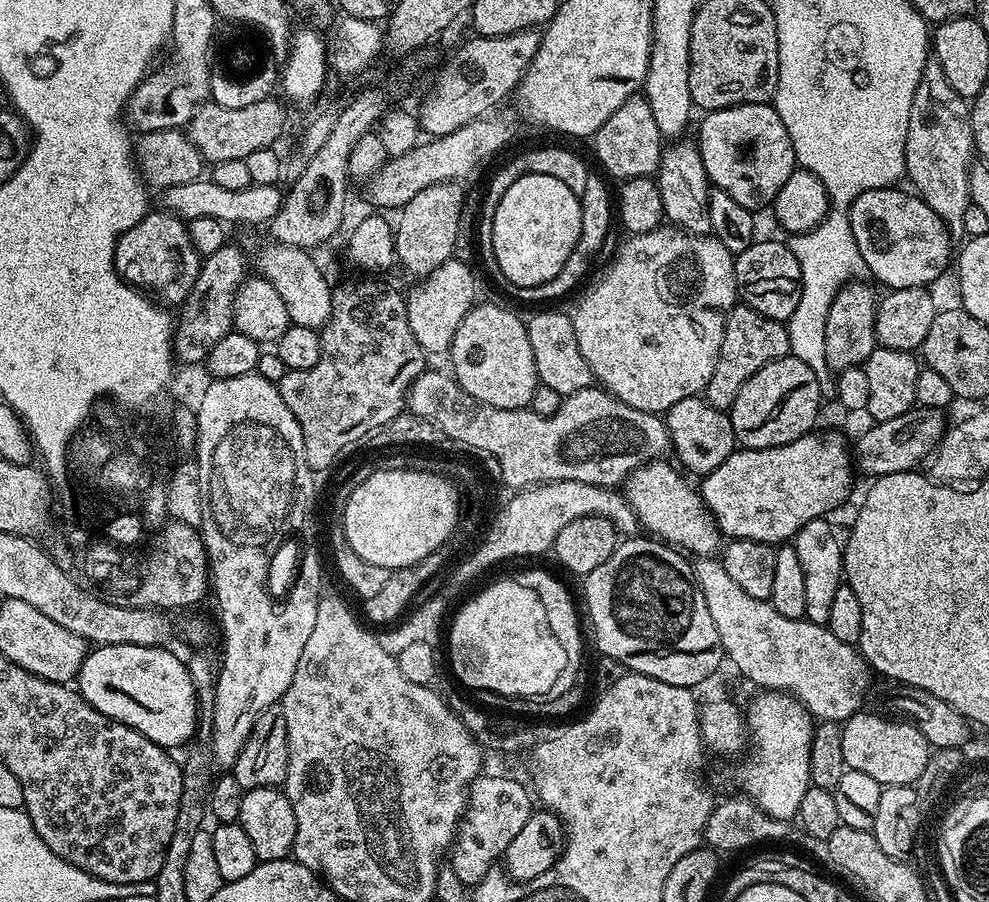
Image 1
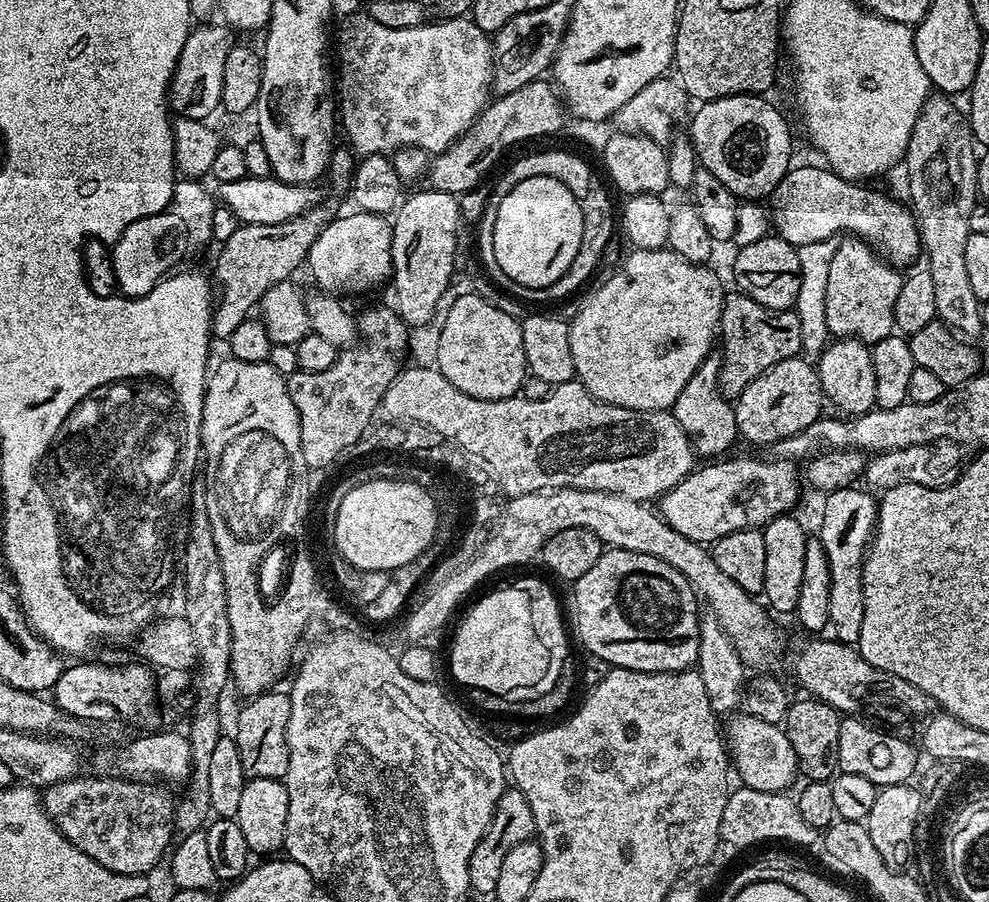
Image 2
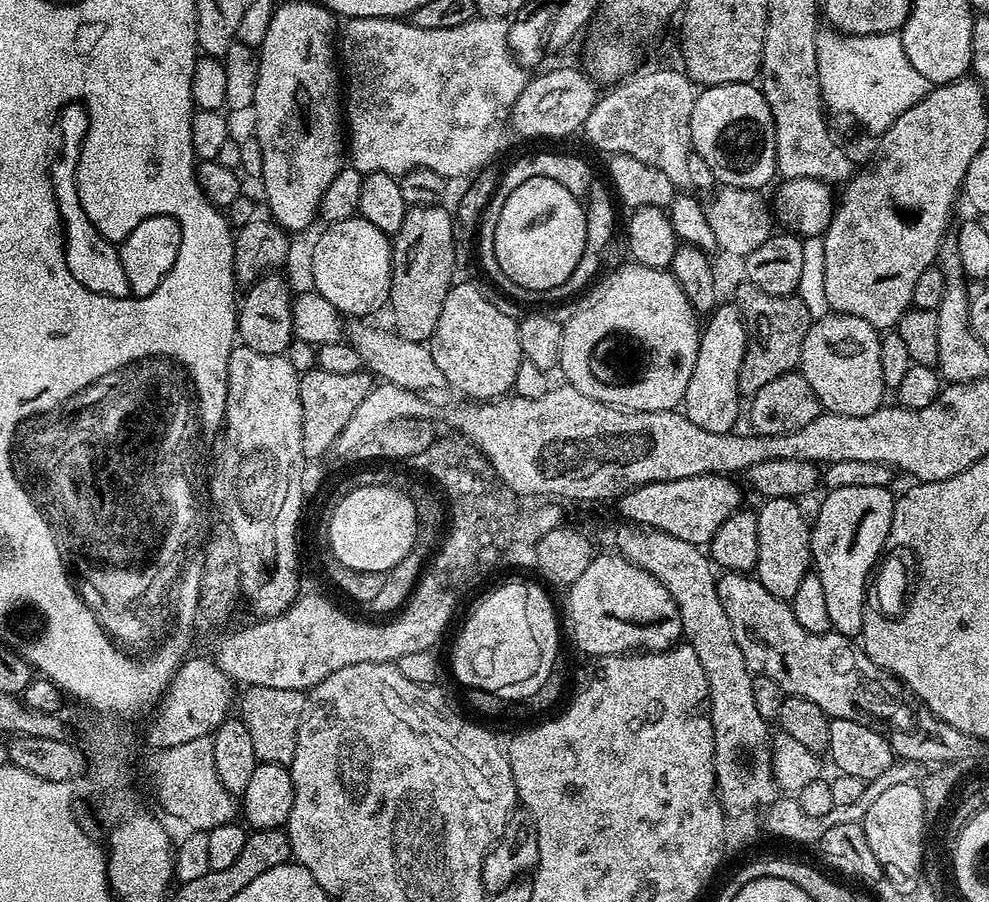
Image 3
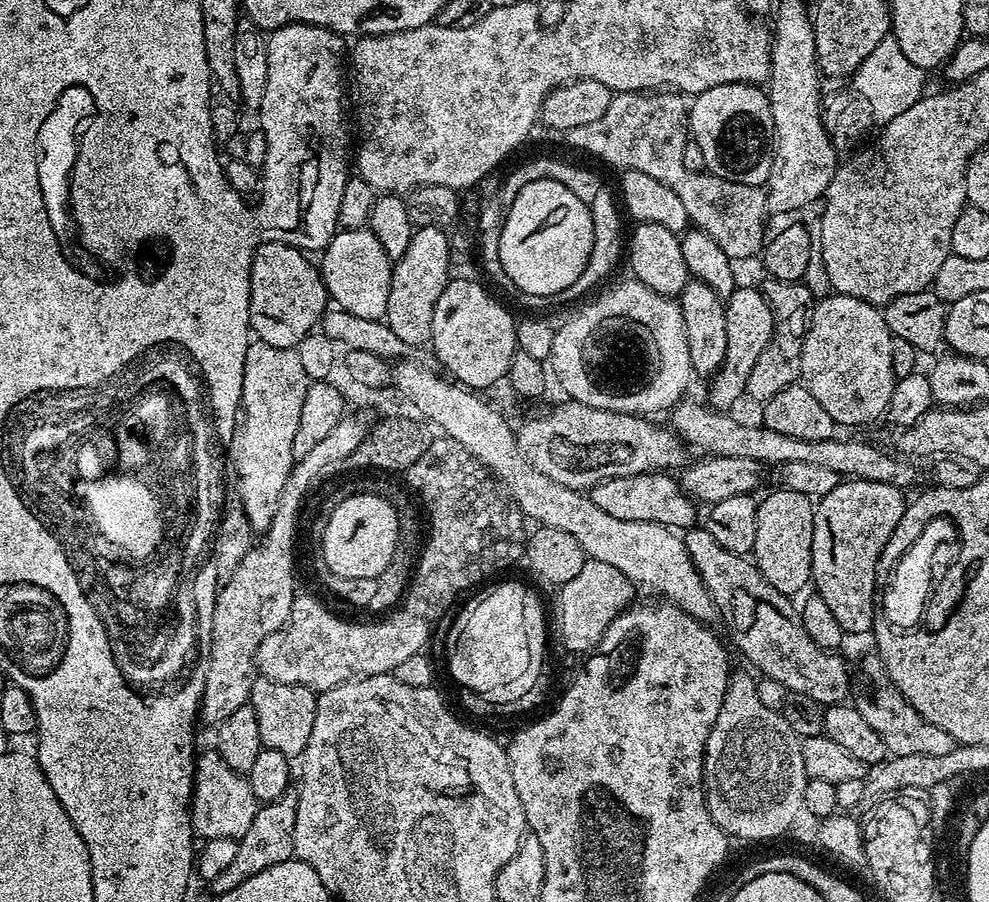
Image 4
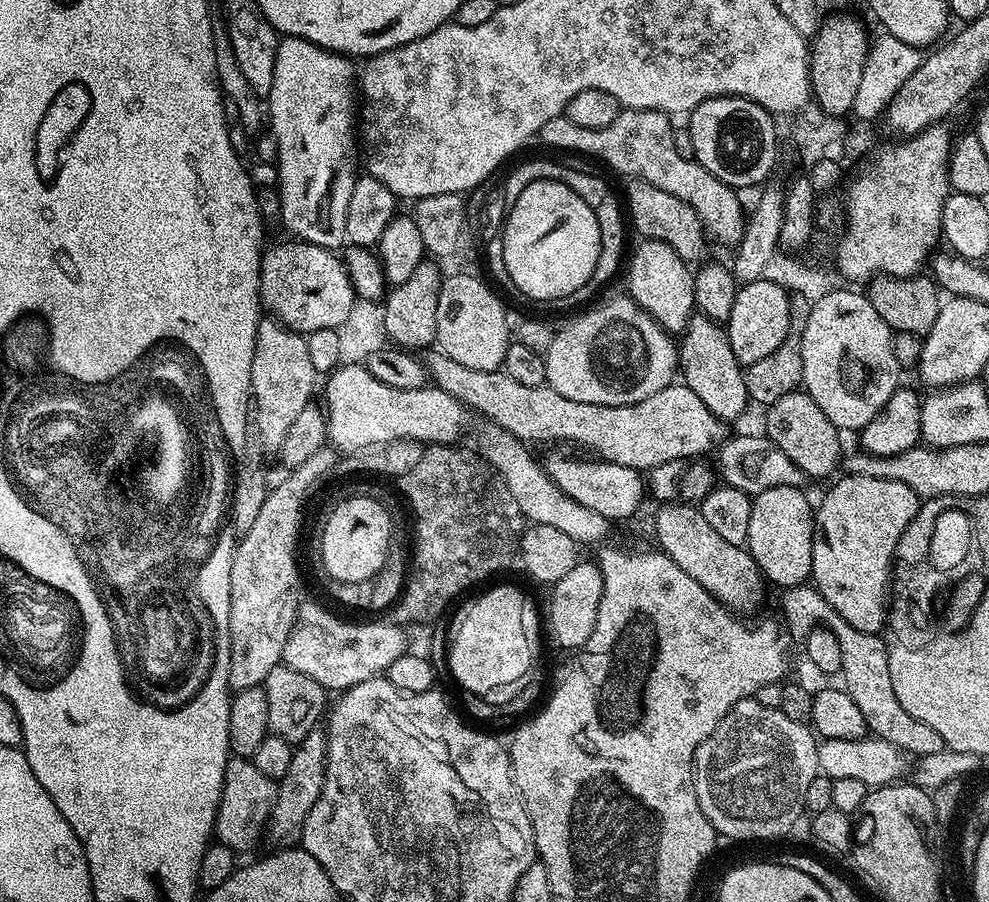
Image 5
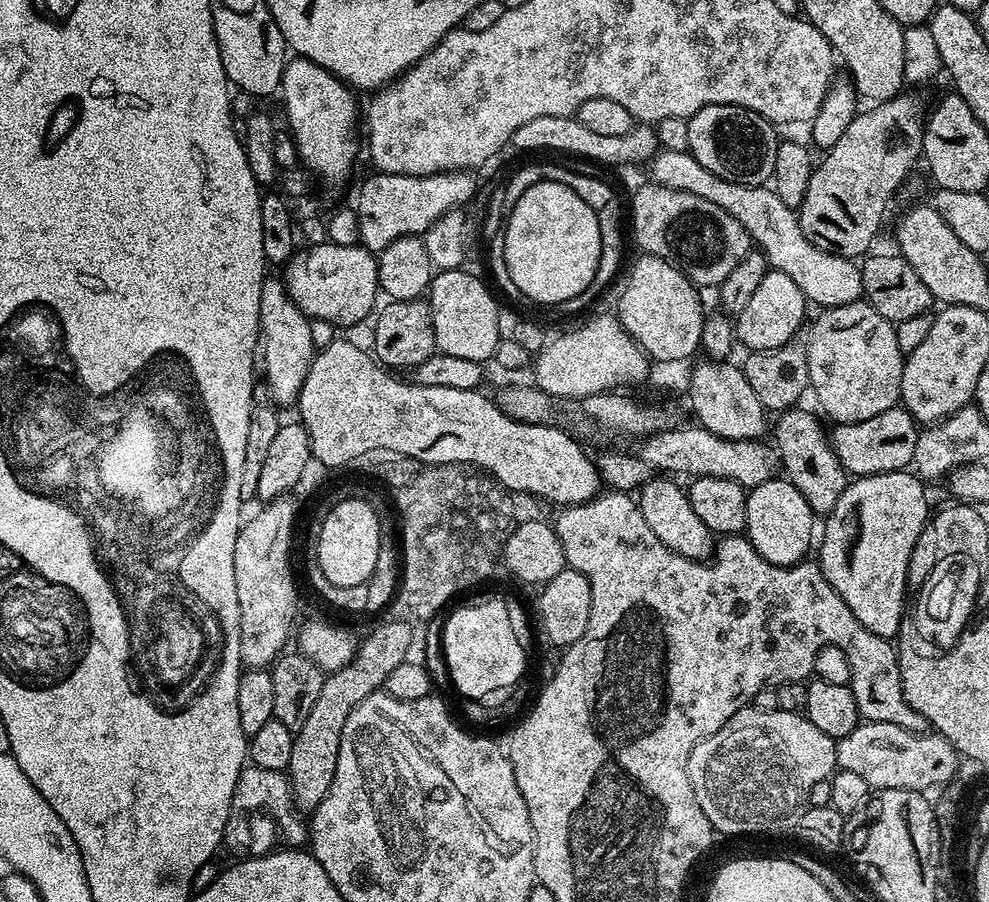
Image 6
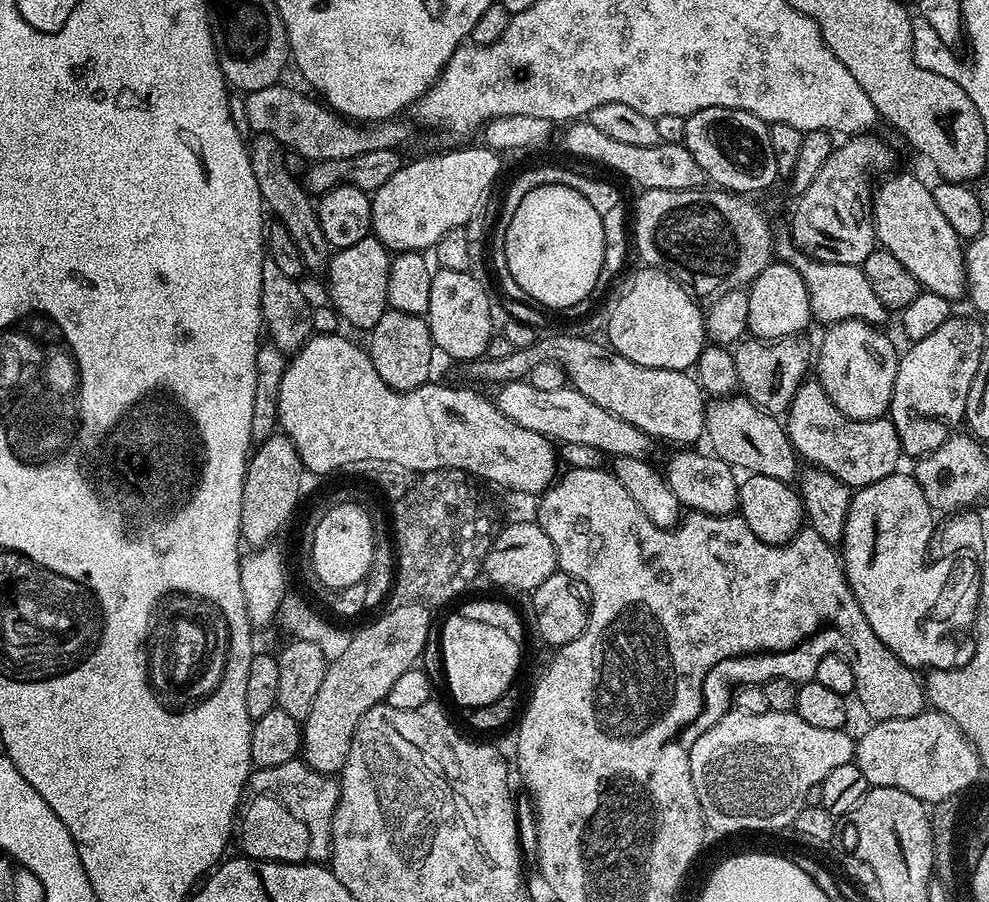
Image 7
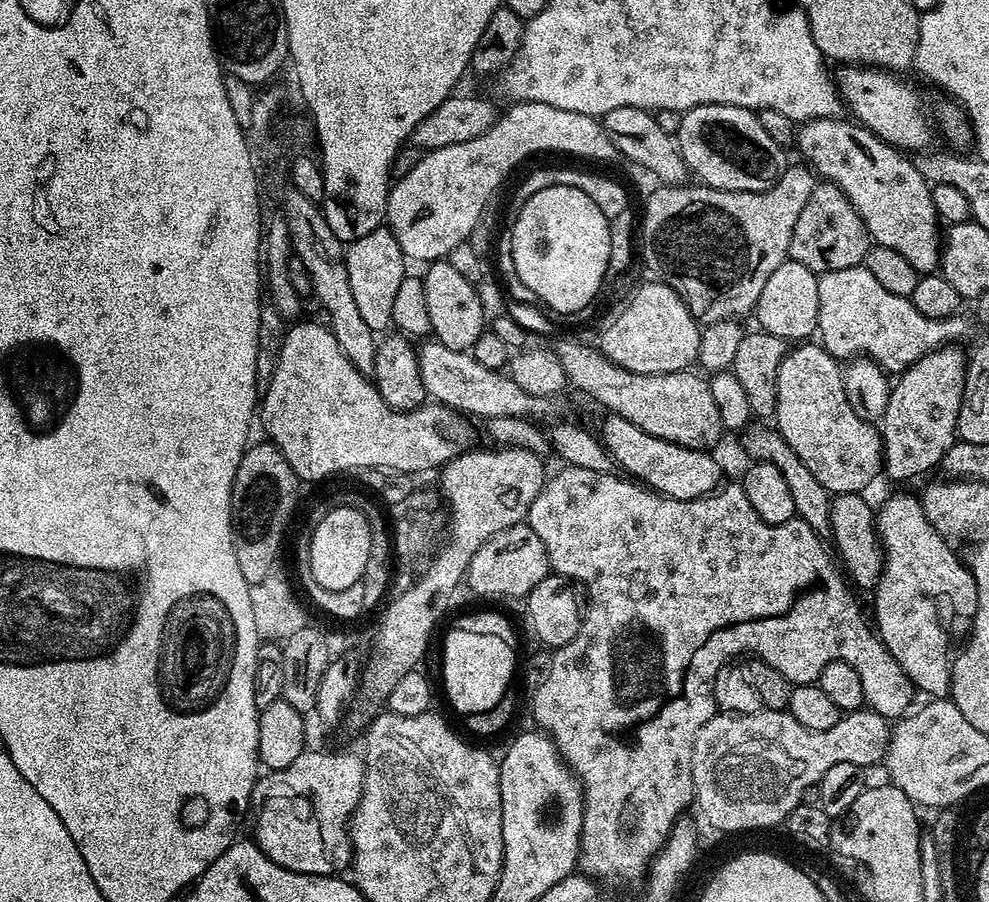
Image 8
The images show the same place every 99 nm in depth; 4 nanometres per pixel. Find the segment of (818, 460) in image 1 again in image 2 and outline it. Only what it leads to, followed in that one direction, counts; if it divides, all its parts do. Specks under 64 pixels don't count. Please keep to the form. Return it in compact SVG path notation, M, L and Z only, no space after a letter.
M729 458L721 459L719 462L708 462L703 466L697 467L684 481L678 486L674 486L670 491L664 493L658 500L658 511L668 525L674 530L678 530L678 534L686 534L686 538L690 538L694 542L705 546L715 544L718 538L722 538L726 534L734 534L734 530L742 530L743 528L760 528L761 526L775 520L777 516L782 516L793 511L792 507L796 504L796 499L800 496L800 484L796 481L797 465L791 460L782 460L779 458L771 458L772 460L728 460Z

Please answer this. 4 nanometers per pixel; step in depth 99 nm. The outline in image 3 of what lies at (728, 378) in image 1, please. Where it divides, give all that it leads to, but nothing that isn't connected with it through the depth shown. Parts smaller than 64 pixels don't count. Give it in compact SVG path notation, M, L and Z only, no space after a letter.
M747 282L737 286L734 303L745 325L751 326L748 348L744 351L744 361L740 367L741 393L751 398L774 377L791 373L799 365L804 339L814 321L800 296L766 294L766 290Z

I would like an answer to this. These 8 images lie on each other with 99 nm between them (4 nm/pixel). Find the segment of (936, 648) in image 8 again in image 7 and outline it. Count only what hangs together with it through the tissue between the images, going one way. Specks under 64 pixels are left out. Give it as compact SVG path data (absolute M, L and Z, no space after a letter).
M897 470L870 486L853 491L842 541L844 577L854 598L858 598L858 606L862 606L862 614L866 614L866 622L870 622L870 630L874 630L886 647L913 670L920 670L920 628L916 628L916 620L920 620L920 612L936 600L940 580L944 580L944 576L932 576L932 572L928 572L928 547L934 544L932 519L932 507L926 502L926 494L922 494L922 486L918 486L915 475L908 473L907 476L904 470Z

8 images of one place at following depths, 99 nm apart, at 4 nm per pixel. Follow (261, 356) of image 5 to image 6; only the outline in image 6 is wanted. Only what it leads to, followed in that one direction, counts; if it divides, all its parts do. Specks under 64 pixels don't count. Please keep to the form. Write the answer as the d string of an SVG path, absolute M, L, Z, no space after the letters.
M265 279L260 299L258 340L262 345L264 376L268 379L267 395L277 405L295 405L299 401L302 382L306 382L306 374L314 355L310 326L311 319L292 301L290 294L284 289L283 279Z

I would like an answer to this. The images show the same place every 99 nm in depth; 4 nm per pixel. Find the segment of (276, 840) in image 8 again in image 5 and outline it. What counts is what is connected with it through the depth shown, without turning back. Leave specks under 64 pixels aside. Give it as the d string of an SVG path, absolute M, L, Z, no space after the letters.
M233 755L228 759L224 775L224 790L220 798L220 809L216 811L215 839L237 854L250 851L255 846L256 839L262 836L262 833L267 829L268 815L276 797L276 786L277 781L266 778L266 774L262 774L262 770L258 770L258 766L254 766L251 759L238 755Z

